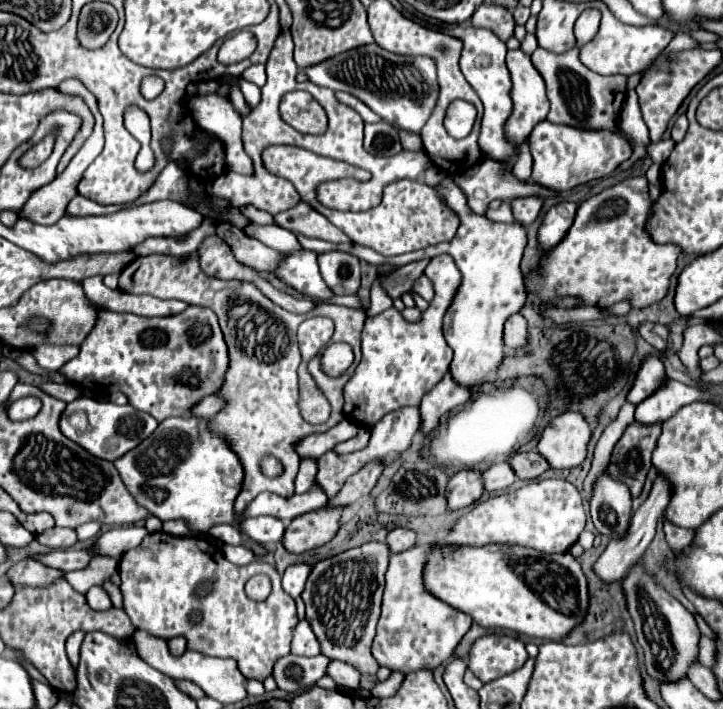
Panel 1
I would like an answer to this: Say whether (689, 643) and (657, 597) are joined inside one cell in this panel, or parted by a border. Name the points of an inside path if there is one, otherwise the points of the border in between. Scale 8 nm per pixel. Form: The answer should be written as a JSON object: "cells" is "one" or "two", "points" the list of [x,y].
{"cells":"one","points":[[674,620]]}

